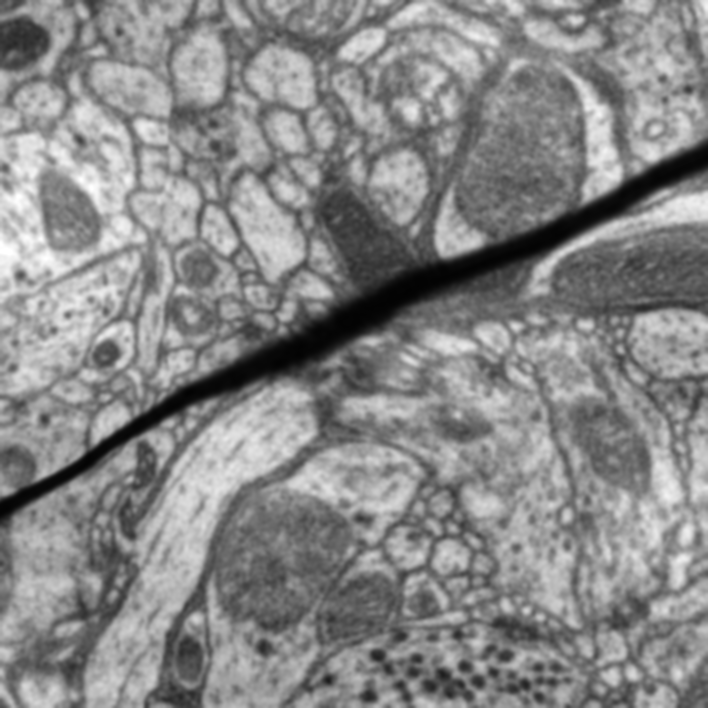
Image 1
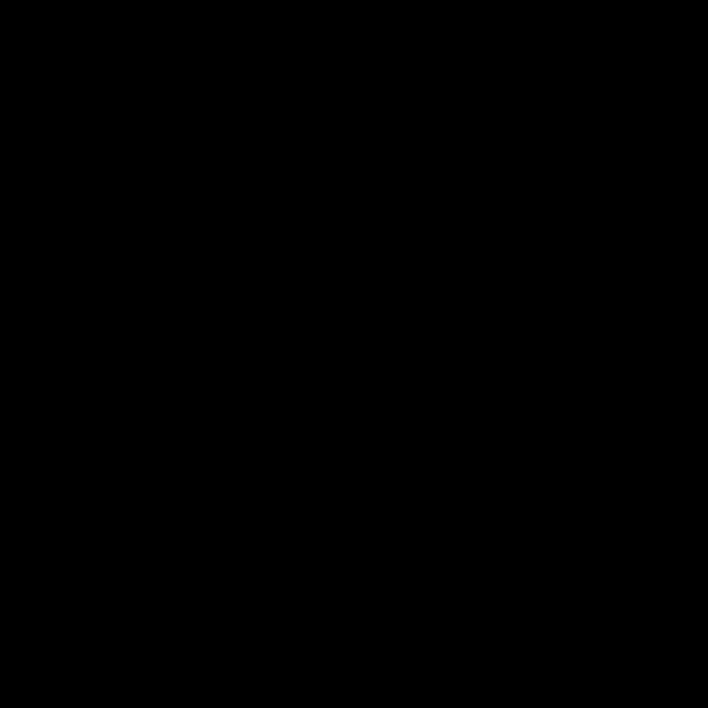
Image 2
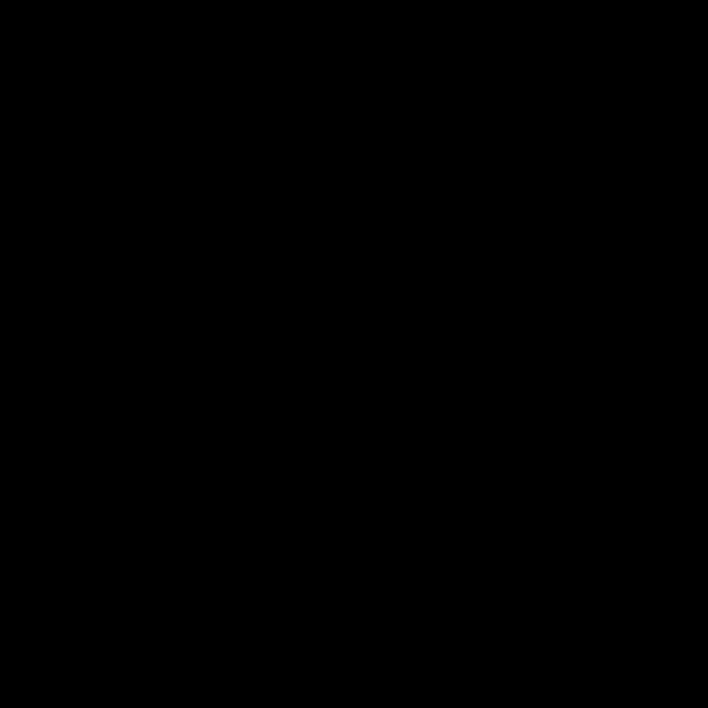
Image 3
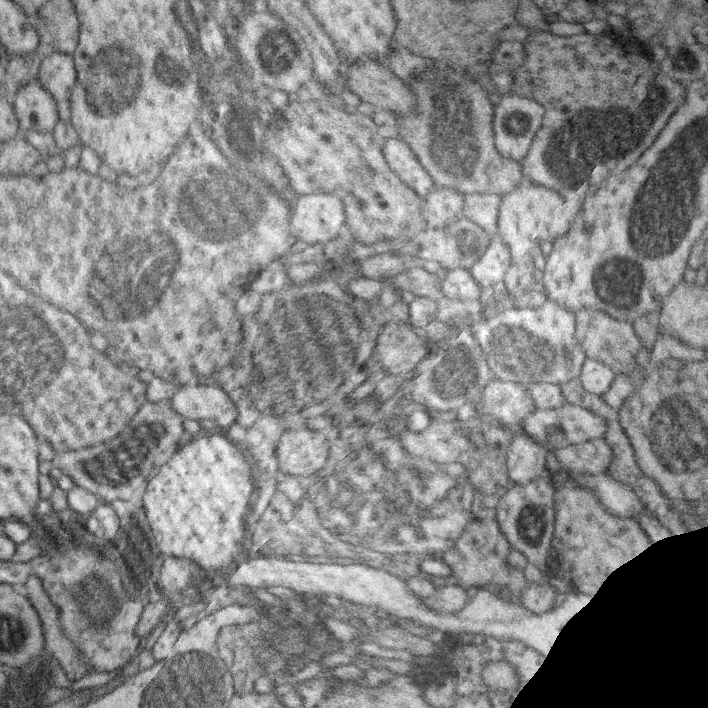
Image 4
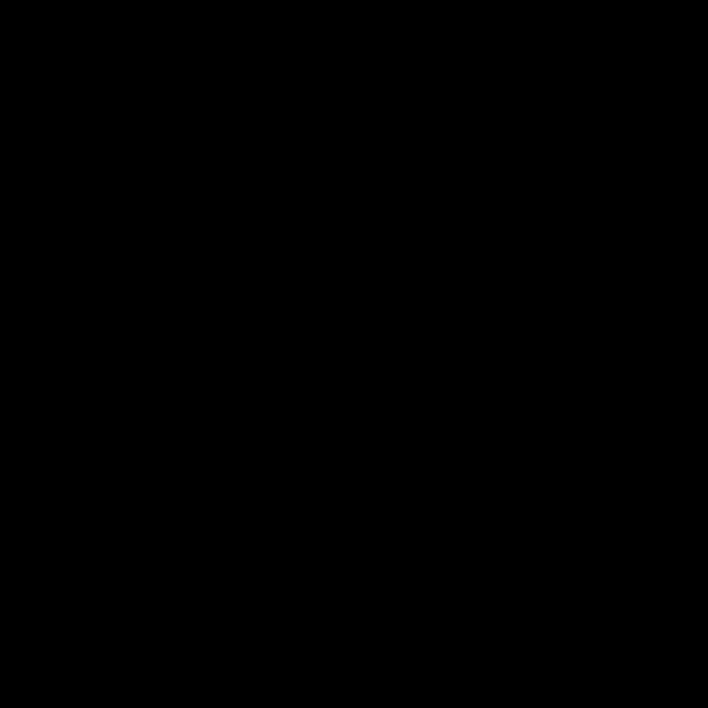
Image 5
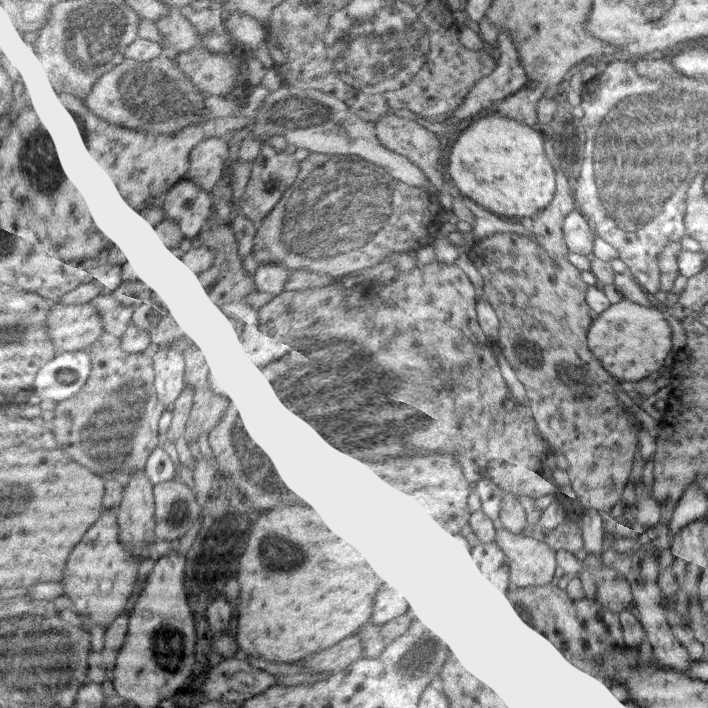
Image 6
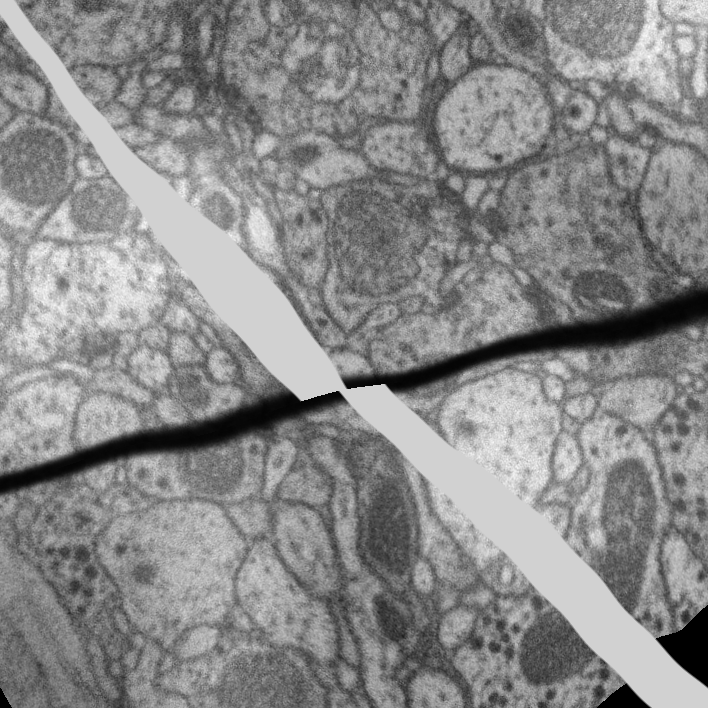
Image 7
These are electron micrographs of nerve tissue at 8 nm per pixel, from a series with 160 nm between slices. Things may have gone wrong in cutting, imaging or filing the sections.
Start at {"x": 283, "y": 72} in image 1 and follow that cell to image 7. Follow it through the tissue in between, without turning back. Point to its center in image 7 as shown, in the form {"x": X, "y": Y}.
{"x": 92, "y": 87}

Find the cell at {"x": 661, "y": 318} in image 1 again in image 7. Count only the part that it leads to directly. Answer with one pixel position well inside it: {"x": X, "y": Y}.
{"x": 684, "y": 211}

